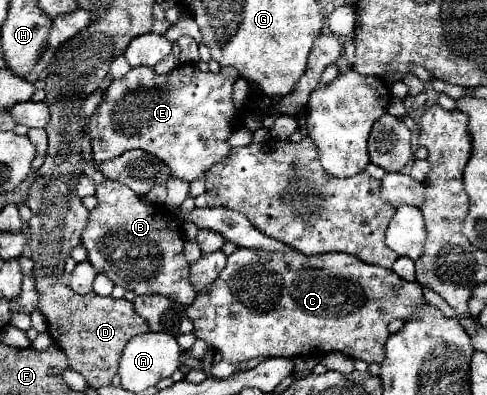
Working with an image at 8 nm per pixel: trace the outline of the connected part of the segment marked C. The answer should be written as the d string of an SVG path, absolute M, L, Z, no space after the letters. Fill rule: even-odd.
M237 249L235 253L231 253L227 257L227 265L225 269L219 273L219 277L211 283L209 291L197 295L197 299L187 307L187 315L193 321L195 329L195 337L203 339L207 345L211 345L211 349L215 353L221 355L223 361L227 361L229 365L233 365L239 371L239 365L243 361L251 361L255 357L309 357L309 355L321 355L321 353L331 353L331 351L339 351L347 357L353 359L363 359L365 363L381 363L385 357L383 345L389 337L387 325L391 319L407 319L417 311L417 303L423 301L423 293L421 293L421 285L417 281L405 281L401 277L397 277L391 269L385 267L377 267L377 265L369 265L359 261L357 257L345 255L345 253L323 253L323 255L303 255L301 251L289 249L285 253L269 253L265 249Z

